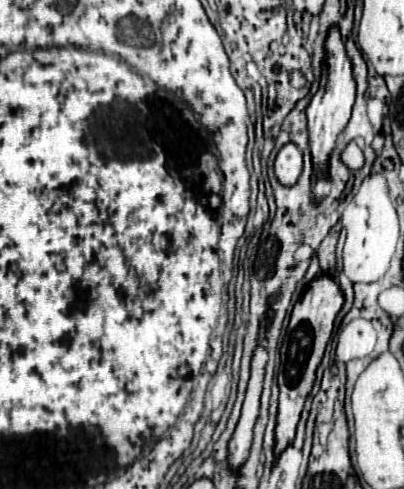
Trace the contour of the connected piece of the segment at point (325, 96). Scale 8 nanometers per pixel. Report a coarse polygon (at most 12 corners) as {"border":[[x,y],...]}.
{"border":[[339,30],[325,42],[327,72],[307,106],[313,186],[329,180],[337,136],[355,102]]}

